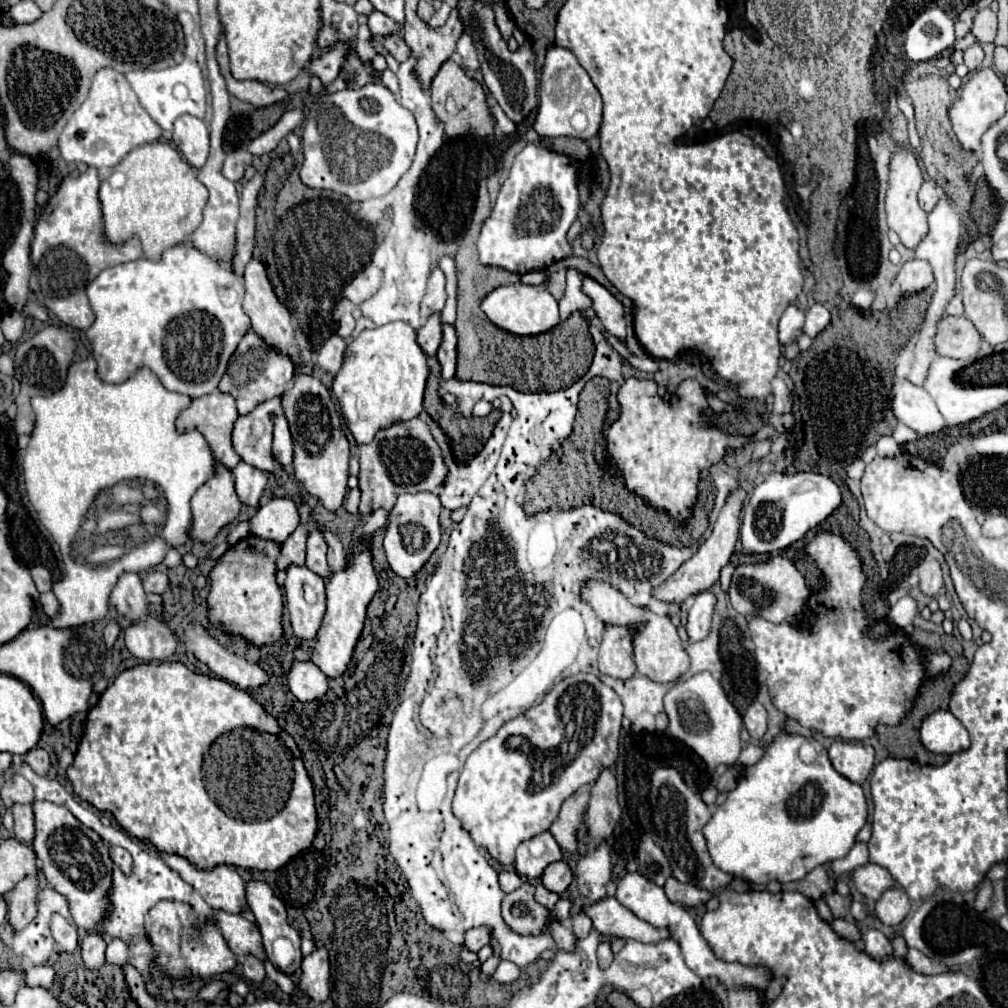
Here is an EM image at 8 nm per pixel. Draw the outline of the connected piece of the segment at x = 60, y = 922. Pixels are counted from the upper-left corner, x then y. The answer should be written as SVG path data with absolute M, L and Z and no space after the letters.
M52 915L52 937L56 939L56 943L60 945L62 951L72 953L78 949L78 935L76 935L76 927L72 927L62 915Z

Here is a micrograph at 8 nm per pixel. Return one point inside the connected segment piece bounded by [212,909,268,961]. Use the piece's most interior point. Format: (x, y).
(242, 937)

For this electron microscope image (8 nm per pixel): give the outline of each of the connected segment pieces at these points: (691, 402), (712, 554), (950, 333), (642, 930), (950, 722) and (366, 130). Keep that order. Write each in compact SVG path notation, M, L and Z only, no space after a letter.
M628 379L618 393L618 403L622 407L622 413L620 413L618 421L614 421L608 429L608 451L610 451L614 465L620 467L626 487L630 491L634 491L636 495L642 495L642 499L646 499L656 509L670 511L672 519L684 521L686 517L690 517L692 505L696 503L700 471L718 463L726 455L728 447L742 447L746 443L746 437L732 437L732 435L722 433L718 427L706 425L704 413L712 413L712 409L696 381L692 381L692 379L684 381L678 387L676 397L678 397L678 401L666 403L660 397L658 385L652 379L644 379L644 381Z
M736 487L728 493L726 497L726 503L714 523L714 529L712 529L712 535L708 539L704 539L704 543L698 547L698 551L686 561L682 563L682 567L666 581L662 583L656 591L654 591L654 597L658 597L660 601L674 601L674 603L682 603L686 597L690 595L696 595L700 591L706 591L710 585L714 585L718 581L718 575L720 575L720 569L724 565L728 565L732 553L734 553L734 545L736 545L736 539L738 539L738 529L740 529L740 509L742 509L742 503L746 499L748 491L744 487Z
M944 315L938 321L938 331L934 335L934 351L952 359L966 359L974 355L980 347L982 339L970 319L964 315L952 317Z
M616 897L592 903L584 911L592 919L594 929L606 937L626 937L642 943L656 943L670 937L666 929L656 929L650 923L638 919L630 909L620 905Z
M936 711L922 721L920 743L930 753L954 755L970 747L970 735L950 711Z
M382 83L354 91L322 93L314 101L302 135L302 181L314 189L332 189L352 201L386 195L410 169L418 143L414 115Z

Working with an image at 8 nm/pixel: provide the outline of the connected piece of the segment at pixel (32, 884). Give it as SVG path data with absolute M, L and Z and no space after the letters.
M26 875L8 897L8 921L14 929L24 929L38 909L38 875Z

